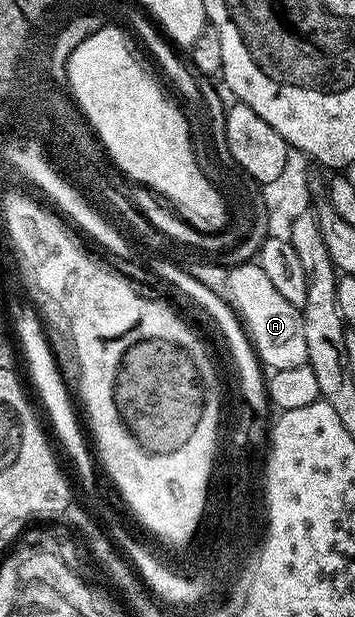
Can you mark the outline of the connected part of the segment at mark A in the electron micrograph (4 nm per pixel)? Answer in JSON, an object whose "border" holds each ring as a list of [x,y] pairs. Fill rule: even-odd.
{"border":[[[258,262],[236,264],[227,273],[226,299],[242,321],[259,361],[268,369],[292,368],[307,363],[303,313],[293,307],[273,286]]]}

